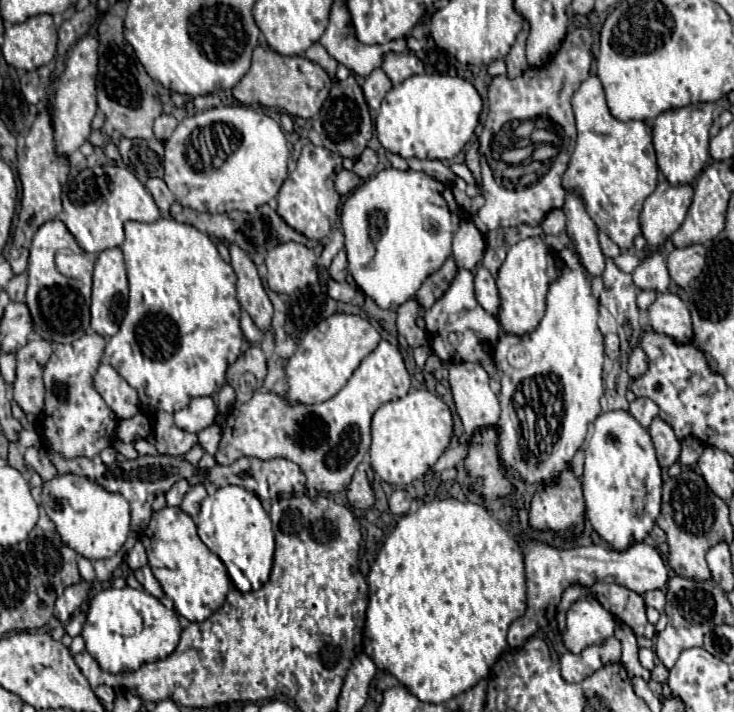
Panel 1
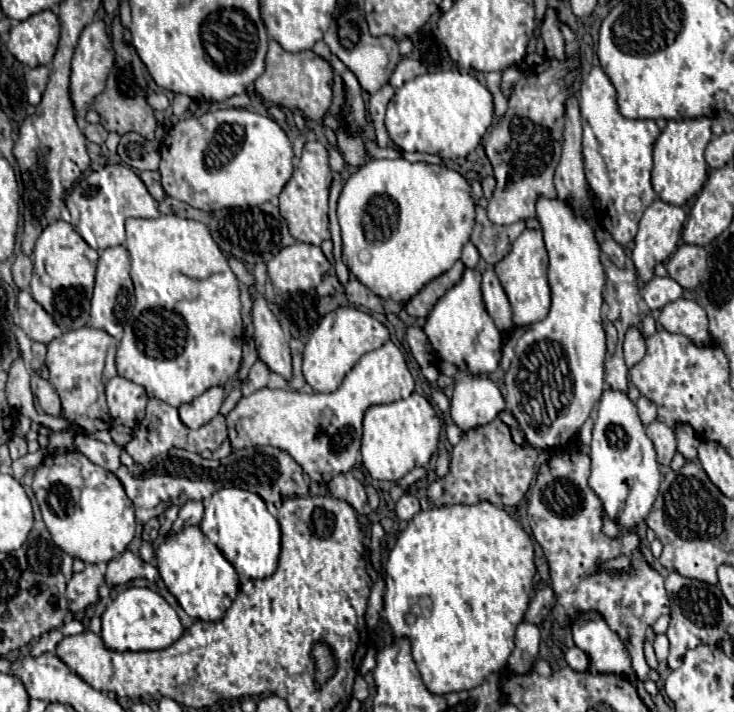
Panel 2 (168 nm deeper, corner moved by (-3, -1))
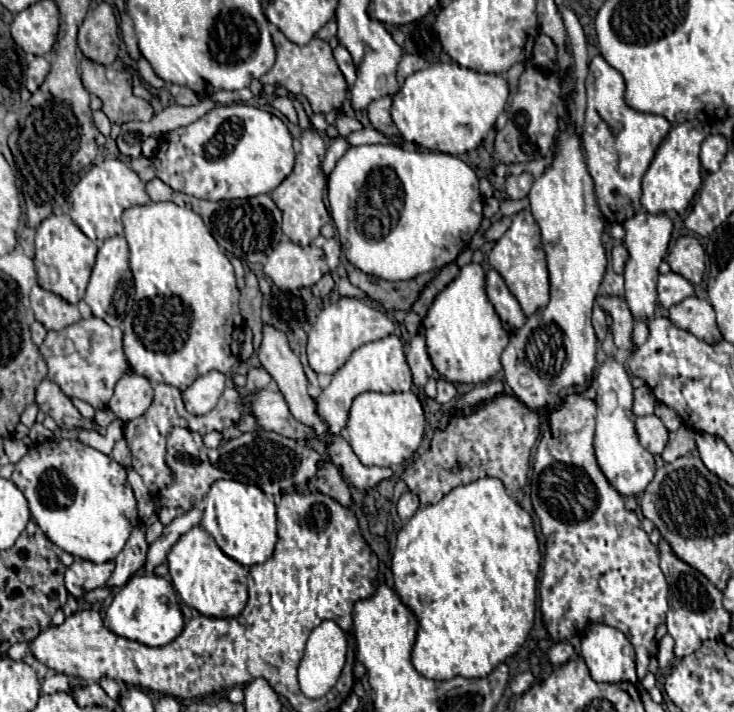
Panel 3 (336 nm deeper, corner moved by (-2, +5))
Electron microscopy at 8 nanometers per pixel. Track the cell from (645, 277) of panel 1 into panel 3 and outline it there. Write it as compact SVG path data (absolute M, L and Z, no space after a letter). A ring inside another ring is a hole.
M666 273L658 277L658 303L666 309L670 309L672 305L680 303L682 299L690 297L694 293L692 283L686 281L682 275L678 273Z

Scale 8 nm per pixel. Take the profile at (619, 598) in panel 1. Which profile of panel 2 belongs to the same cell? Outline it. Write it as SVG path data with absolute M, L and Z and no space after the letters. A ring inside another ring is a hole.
M657 635L655 637L655 653L657 653L657 659L659 661L665 661L667 655L669 655L669 639L665 635Z

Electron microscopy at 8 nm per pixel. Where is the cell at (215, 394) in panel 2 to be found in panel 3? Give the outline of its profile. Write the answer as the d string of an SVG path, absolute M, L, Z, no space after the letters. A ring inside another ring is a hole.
M210 371L210 373L198 377L182 393L182 399L184 399L188 413L192 413L192 415L210 413L216 407L218 397L224 391L224 385L226 385L226 377L220 371Z

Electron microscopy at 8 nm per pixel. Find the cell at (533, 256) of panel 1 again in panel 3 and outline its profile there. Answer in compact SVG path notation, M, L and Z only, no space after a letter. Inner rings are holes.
M520 211L518 215L514 215L510 229L490 251L488 263L504 277L510 293L518 299L526 317L536 313L538 309L546 307L546 303L548 303L546 257L544 257L544 249L542 249L542 241L540 241L540 229L530 211Z

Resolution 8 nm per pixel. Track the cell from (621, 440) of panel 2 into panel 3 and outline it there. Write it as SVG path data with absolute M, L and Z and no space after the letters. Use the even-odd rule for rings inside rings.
M606 359L604 365L598 367L596 375L596 435L594 435L594 451L596 451L596 461L608 483L622 495L622 497L640 497L644 489L650 485L656 465L652 453L648 453L638 437L636 437L636 415L632 411L634 395L632 395L632 385L626 369L614 361Z

